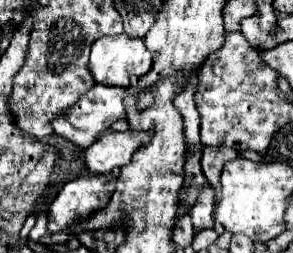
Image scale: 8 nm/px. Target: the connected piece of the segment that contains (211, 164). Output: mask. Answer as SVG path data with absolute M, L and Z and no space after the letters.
M209 146L203 148L201 166L203 166L203 174L213 190L219 188L219 176L221 176L223 164L229 160L235 160L237 156L239 154L235 150L229 150L229 148L209 148Z

